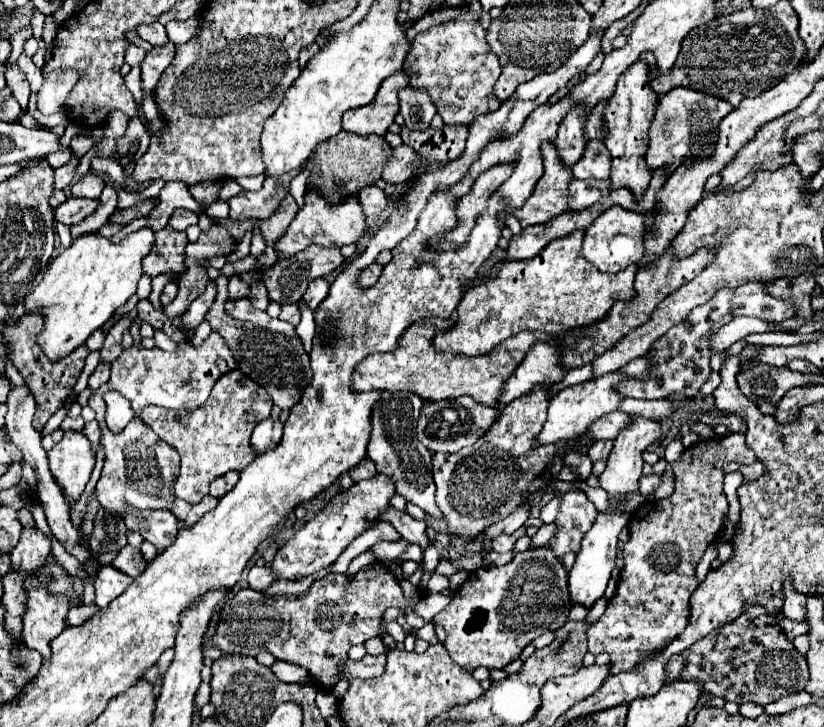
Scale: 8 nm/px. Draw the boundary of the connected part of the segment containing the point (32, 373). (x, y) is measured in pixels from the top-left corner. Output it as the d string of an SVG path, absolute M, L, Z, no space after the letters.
M25 314L15 324L3 326L5 344L11 348L11 362L21 372L21 376L27 380L27 386L29 386L31 394L37 400L37 412L35 412L35 418L33 418L35 430L41 430L47 424L47 420L57 412L57 408L61 408L61 404L71 394L71 390L73 390L73 386L75 386L83 366L85 366L85 358L89 356L89 348L83 344L83 346L75 348L69 356L65 356L65 358L57 360L57 362L51 362L43 354L41 346L37 344L37 336L41 334L43 324L45 324L43 316L39 316L39 314Z

